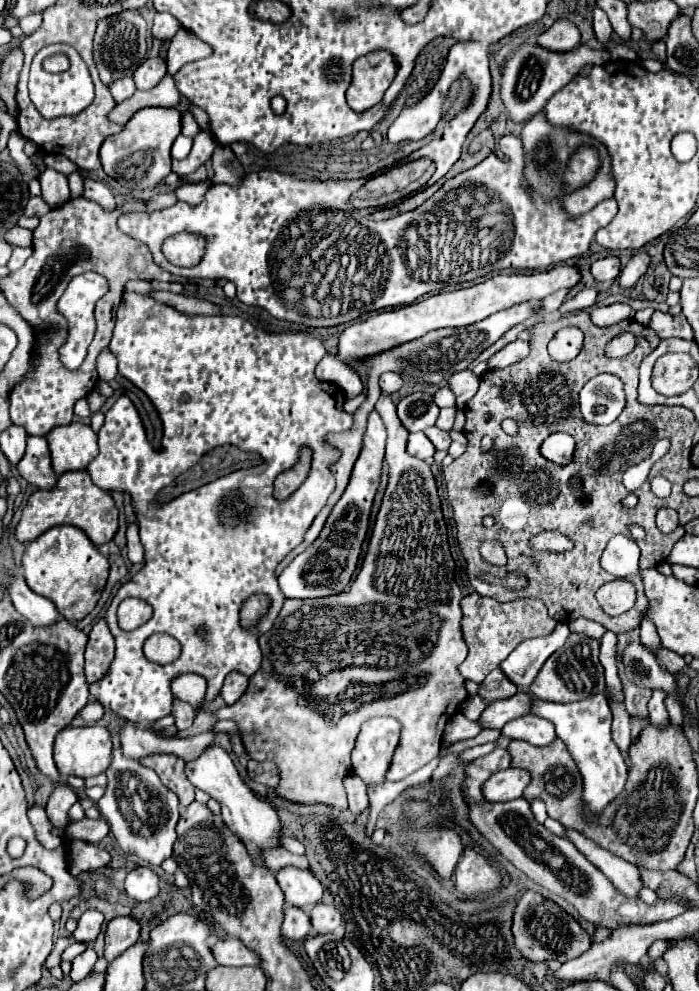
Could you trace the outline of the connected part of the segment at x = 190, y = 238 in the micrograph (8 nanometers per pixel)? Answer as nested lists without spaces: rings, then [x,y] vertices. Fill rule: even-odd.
[[[177,233],[163,243],[163,255],[177,267],[195,267],[207,251],[207,239],[197,233]]]

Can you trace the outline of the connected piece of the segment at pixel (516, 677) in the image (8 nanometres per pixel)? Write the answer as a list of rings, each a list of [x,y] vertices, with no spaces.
[[[559,621],[555,631],[547,637],[535,637],[523,641],[503,663],[501,669],[503,673],[519,687],[519,691],[529,689],[533,679],[537,677],[539,669],[543,663],[559,649],[565,645],[569,637],[569,627],[567,623]]]

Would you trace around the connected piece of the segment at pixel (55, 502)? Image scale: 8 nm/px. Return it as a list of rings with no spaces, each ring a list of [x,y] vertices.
[[[67,471],[57,479],[57,485],[53,489],[35,491],[27,499],[21,521],[15,529],[15,539],[19,543],[31,543],[51,527],[73,525],[73,527],[79,527],[91,539],[93,545],[103,545],[113,539],[117,531],[117,523],[119,523],[119,511],[111,495],[103,493],[103,489],[93,485],[87,471]]]

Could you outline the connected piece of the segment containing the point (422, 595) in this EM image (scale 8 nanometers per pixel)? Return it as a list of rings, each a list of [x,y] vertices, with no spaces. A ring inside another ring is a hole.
[[[383,373],[379,385],[383,397],[379,397],[375,411],[387,427],[385,463],[389,477],[357,577],[349,583],[349,589],[339,595],[285,599],[271,631],[261,635],[263,663],[259,671],[249,677],[247,691],[235,705],[213,713],[217,719],[231,719],[237,723],[243,747],[251,759],[277,765],[279,785],[273,789],[277,797],[299,805],[323,803],[339,811],[347,809],[343,781],[351,773],[351,751],[364,721],[374,716],[395,717],[401,721],[401,741],[387,771],[389,781],[401,781],[437,755],[445,723],[467,697],[465,679],[459,675],[459,665],[467,657],[467,643],[461,631],[463,613],[459,605],[463,591],[455,581],[455,561],[449,549],[447,523],[443,519],[435,475],[425,461],[407,453],[409,431],[399,423],[395,403],[387,397],[387,393],[401,389],[401,375]],[[359,671],[365,671],[363,679],[357,677]]]

